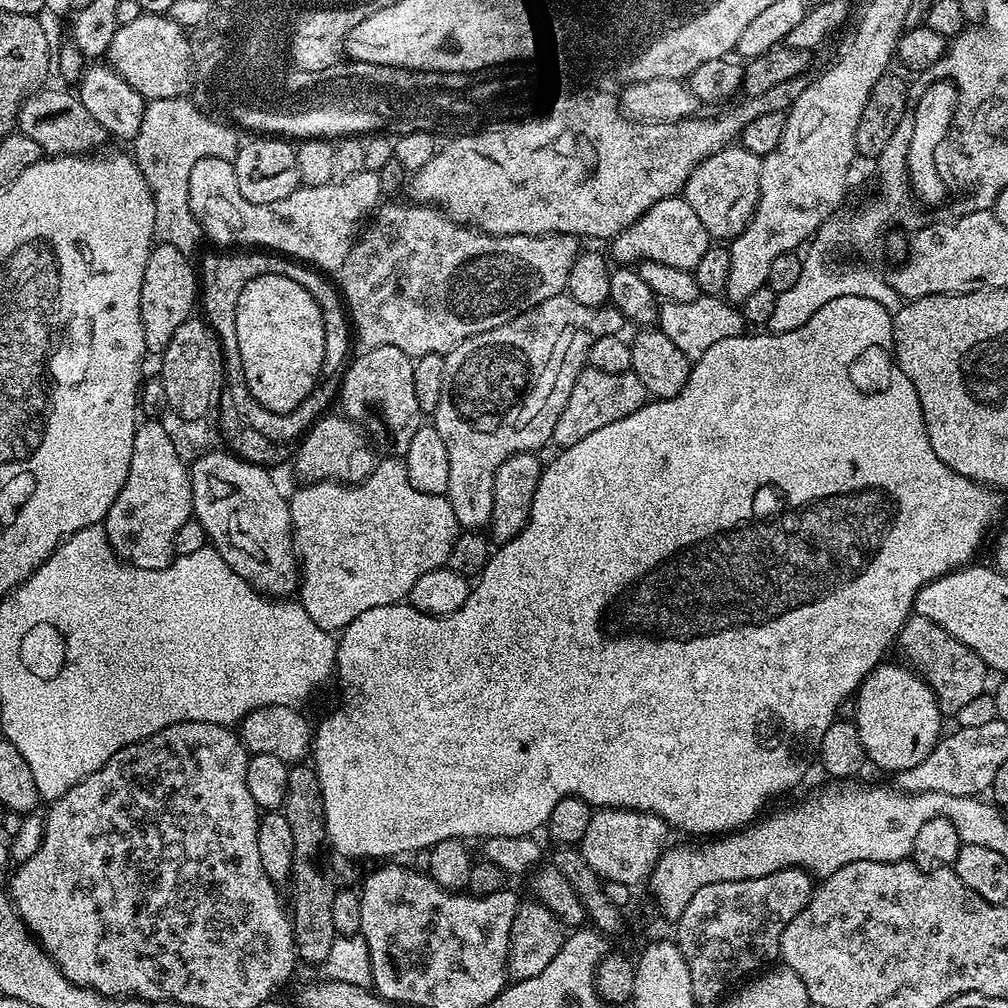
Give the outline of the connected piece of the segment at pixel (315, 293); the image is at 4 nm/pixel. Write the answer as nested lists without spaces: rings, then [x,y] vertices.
[[[240,250],[240,258],[244,258],[244,276],[240,276],[242,280],[250,282],[259,276],[278,274],[279,276],[285,276],[294,282],[298,282],[298,286],[305,288],[305,290],[316,299],[318,306],[322,310],[324,323],[328,325],[328,333],[324,335],[326,338],[326,346],[324,347],[322,373],[325,377],[339,373],[341,369],[345,367],[346,361],[349,359],[348,343],[354,340],[354,336],[350,331],[350,317],[346,311],[346,305],[342,299],[341,293],[338,291],[337,285],[333,283],[333,281],[331,284],[330,281],[323,280],[323,278],[328,278],[321,275],[315,267],[309,266],[304,262],[297,262],[295,259],[289,258],[283,254],[269,254],[264,250]]]

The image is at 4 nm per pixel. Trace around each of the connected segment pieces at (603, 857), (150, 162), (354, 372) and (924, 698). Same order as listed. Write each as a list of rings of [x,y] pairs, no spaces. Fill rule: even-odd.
[[[602,808],[593,811],[590,826],[578,847],[601,881],[637,886],[651,877],[654,866],[669,847],[668,835],[668,824],[654,814],[629,808]]]
[[[187,97],[152,100],[144,107],[142,126],[132,146],[133,159],[147,180],[155,202],[153,239],[174,246],[185,254],[202,240],[203,232],[189,206],[189,180],[194,166],[202,158],[221,157],[231,160],[240,145],[237,129],[230,124],[200,114],[196,104]]]
[[[378,346],[364,350],[354,360],[342,372],[338,404],[344,407],[343,415],[360,425],[377,449],[385,448],[385,453],[403,457],[422,423],[418,397],[414,394],[413,357],[402,354],[398,346]]]
[[[903,663],[877,664],[855,693],[858,738],[862,738],[865,757],[884,772],[895,774],[918,766],[940,741],[942,713],[936,696],[921,676]]]

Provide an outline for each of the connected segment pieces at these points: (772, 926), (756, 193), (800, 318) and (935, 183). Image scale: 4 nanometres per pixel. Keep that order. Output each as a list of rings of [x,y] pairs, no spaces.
[[[803,868],[778,870],[774,874],[766,874],[766,878],[746,878],[742,882],[727,880],[702,886],[702,890],[690,898],[686,910],[682,910],[674,924],[674,939],[682,950],[682,958],[686,958],[686,966],[690,966],[690,986],[697,1005],[715,1005],[737,982],[767,969],[780,955],[782,930],[786,930],[786,926],[790,926],[794,917],[803,910],[813,891],[813,877]]]
[[[729,146],[702,161],[684,184],[682,198],[698,214],[709,237],[731,242],[752,220],[760,201],[761,157],[742,146]]]
[[[814,242],[806,247],[806,254],[801,257],[803,262],[801,275],[797,284],[789,290],[777,293],[770,322],[766,325],[769,333],[789,333],[790,330],[800,329],[810,320],[827,302],[844,296],[858,296],[871,298],[886,308],[887,312],[895,315],[901,309],[904,299],[894,290],[891,281],[878,278],[872,272],[865,272],[852,264],[838,266],[833,252],[824,252],[824,247]]]
[[[932,80],[922,93],[914,109],[911,128],[910,148],[907,156],[907,179],[911,193],[925,205],[931,206],[943,200],[948,194],[947,184],[942,182],[936,166],[936,146],[952,124],[957,108],[957,88],[952,81]]]

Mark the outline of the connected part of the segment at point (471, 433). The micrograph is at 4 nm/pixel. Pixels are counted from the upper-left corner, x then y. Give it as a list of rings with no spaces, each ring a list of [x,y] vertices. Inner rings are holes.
[[[561,294],[546,298],[546,302],[494,330],[463,340],[453,352],[444,356],[442,398],[438,398],[434,423],[438,434],[442,434],[446,454],[450,454],[447,498],[461,529],[484,530],[491,525],[494,474],[498,474],[498,466],[514,454],[536,452],[551,441],[554,426],[558,426],[558,414],[562,414],[578,374],[588,363],[590,346],[598,338],[617,335],[625,324],[623,314],[614,307],[582,306],[573,296]]]

